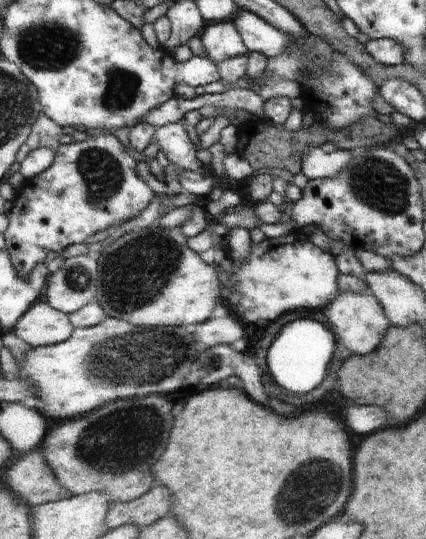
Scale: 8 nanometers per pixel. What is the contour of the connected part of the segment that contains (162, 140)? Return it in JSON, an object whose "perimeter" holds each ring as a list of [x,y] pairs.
{"perimeter":[[[181,122],[156,127],[152,142],[177,169],[198,172],[203,164],[196,157],[198,145],[193,144]]]}

